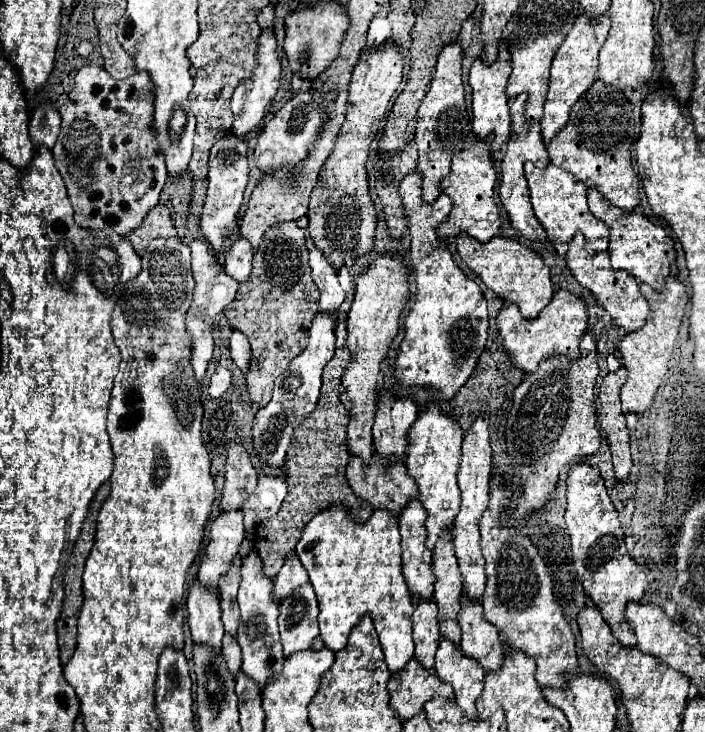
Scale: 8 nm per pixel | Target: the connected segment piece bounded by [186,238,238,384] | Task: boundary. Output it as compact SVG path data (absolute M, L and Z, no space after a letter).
M196 238L190 242L190 250L192 250L192 274L196 280L196 288L194 288L194 296L192 296L192 304L186 312L186 330L190 334L192 340L192 368L194 368L194 376L198 380L198 384L202 384L206 380L206 370L208 364L212 362L214 356L214 322L222 318L226 306L234 300L234 294L238 290L238 282L234 282L230 276L226 276L226 272L216 264L214 256L210 254L208 242L202 238Z

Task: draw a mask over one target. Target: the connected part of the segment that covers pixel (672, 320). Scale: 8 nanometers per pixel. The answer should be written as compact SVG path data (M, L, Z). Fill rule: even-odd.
M668 276L666 288L662 292L652 290L646 284L640 284L640 288L642 288L642 296L650 304L648 320L640 330L626 334L618 344L618 352L622 354L622 366L628 370L628 380L622 388L622 412L624 414L630 414L630 412L638 414L652 406L654 394L656 394L658 386L662 384L664 374L668 372L668 362L670 362L670 356L674 350L674 342L676 342L678 328L680 328L680 322L684 316L684 308L688 302L684 284L672 276Z

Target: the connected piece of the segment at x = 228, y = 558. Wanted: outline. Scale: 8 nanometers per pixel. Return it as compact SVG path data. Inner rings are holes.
M228 512L228 514L220 514L210 528L210 544L206 546L204 558L202 558L202 566L198 570L198 582L206 588L206 590L216 590L216 594L220 592L218 588L218 580L220 576L226 576L228 570L234 566L234 556L238 554L238 548L244 540L244 524L242 524L242 512Z

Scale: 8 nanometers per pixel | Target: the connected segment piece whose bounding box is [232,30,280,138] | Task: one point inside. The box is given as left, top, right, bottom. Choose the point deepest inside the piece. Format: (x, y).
(249, 101)

